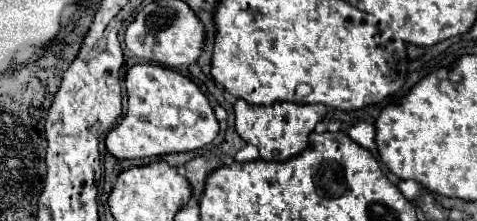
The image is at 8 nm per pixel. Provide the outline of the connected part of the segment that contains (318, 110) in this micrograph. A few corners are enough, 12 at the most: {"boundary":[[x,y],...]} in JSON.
{"boundary":[[234,102],[236,132],[262,160],[308,148],[322,104]]}

